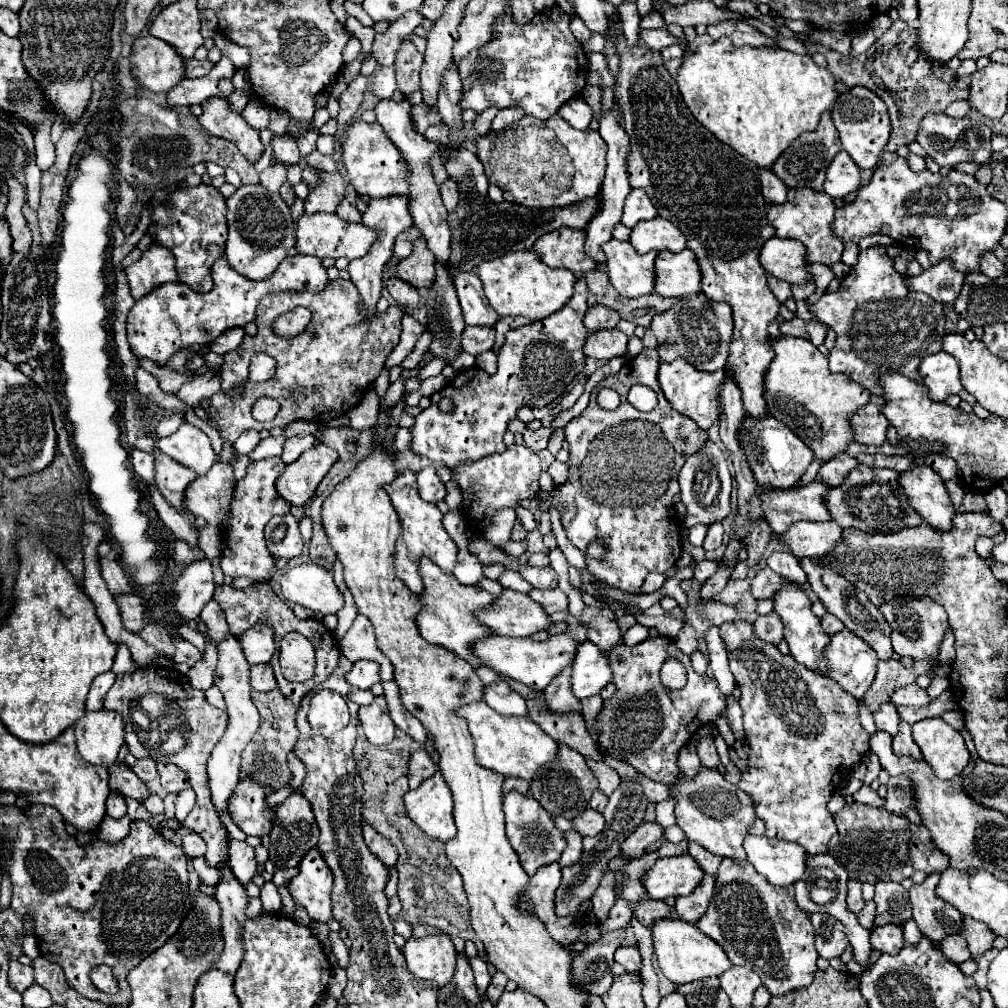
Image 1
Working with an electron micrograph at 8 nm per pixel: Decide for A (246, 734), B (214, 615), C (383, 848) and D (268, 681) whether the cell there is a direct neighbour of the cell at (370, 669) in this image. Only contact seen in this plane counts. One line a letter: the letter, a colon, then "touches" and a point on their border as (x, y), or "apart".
A: apart
B: apart
C: apart
D: apart

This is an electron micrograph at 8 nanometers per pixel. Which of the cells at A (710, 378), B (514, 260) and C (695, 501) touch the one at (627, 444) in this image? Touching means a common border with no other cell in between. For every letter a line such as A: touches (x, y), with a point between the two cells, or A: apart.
A: touches (670, 402)
B: apart
C: touches (684, 464)

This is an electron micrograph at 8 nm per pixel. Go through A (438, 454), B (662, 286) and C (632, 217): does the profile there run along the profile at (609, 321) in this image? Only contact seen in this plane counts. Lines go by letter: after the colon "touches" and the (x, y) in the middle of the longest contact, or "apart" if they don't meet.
A: touches (583, 323)
B: apart
C: apart

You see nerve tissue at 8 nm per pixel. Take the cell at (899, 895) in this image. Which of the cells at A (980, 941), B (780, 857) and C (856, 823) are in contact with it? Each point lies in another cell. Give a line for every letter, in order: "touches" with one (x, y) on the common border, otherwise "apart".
A: apart
B: apart
C: touches (888, 880)

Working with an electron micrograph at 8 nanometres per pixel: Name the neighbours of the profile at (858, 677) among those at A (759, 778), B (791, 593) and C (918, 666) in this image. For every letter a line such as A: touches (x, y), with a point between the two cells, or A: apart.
A: touches (842, 687)
B: touches (824, 654)
C: touches (872, 680)

